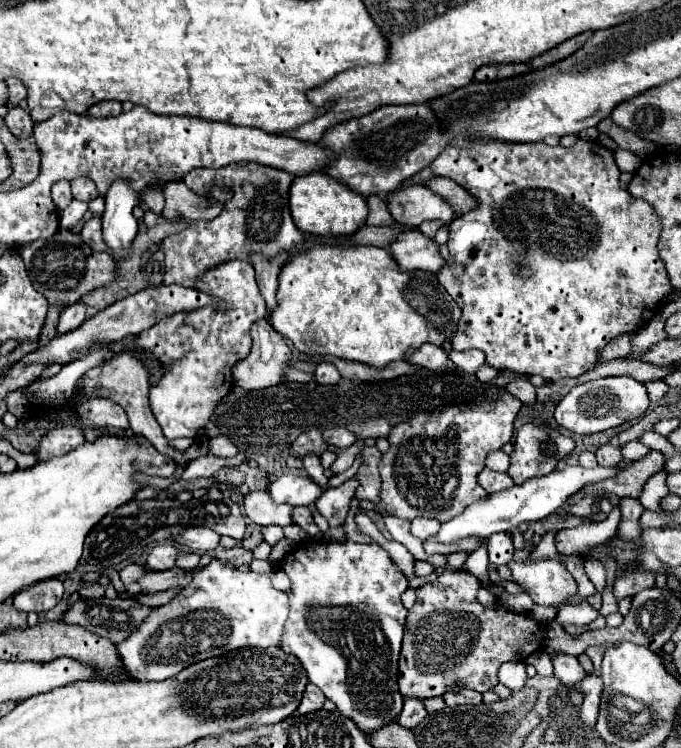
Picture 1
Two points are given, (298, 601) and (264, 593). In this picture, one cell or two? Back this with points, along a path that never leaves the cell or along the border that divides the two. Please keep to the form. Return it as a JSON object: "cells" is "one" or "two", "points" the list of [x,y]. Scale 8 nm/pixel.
{"cells":"two","points":[[279,647],[282,635],[284,635],[284,625],[287,621],[287,616],[289,615],[289,599],[286,592]]}

